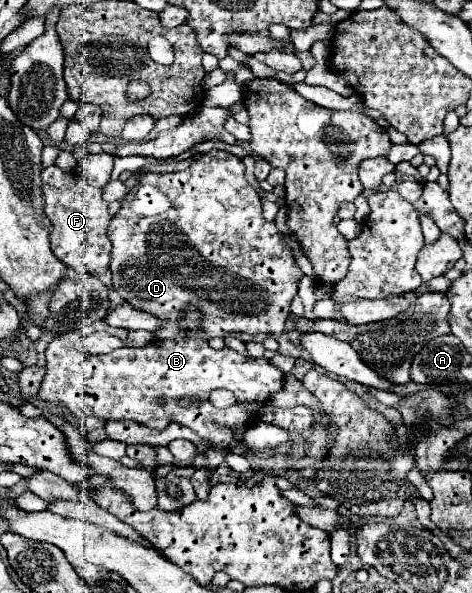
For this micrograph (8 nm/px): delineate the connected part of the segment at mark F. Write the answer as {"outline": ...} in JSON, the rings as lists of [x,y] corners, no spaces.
{"outline":[[[50,165],[42,171],[42,197],[44,197],[44,215],[52,223],[50,247],[52,253],[68,267],[78,273],[102,275],[108,271],[110,263],[110,239],[106,229],[110,225],[108,203],[102,199],[102,189],[92,187],[86,179],[80,179],[76,173],[68,173]]]}

